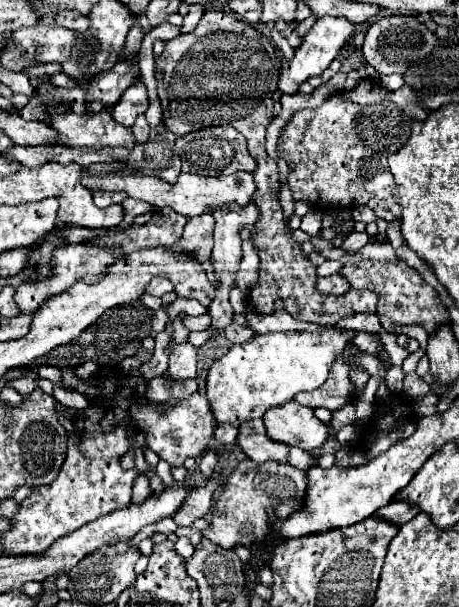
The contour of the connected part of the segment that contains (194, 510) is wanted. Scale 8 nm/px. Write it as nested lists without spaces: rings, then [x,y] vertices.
[[[214,473],[205,487],[197,487],[189,493],[189,499],[185,499],[185,507],[173,517],[177,525],[189,527],[195,519],[205,517],[211,509],[212,495],[218,486],[219,478]]]

